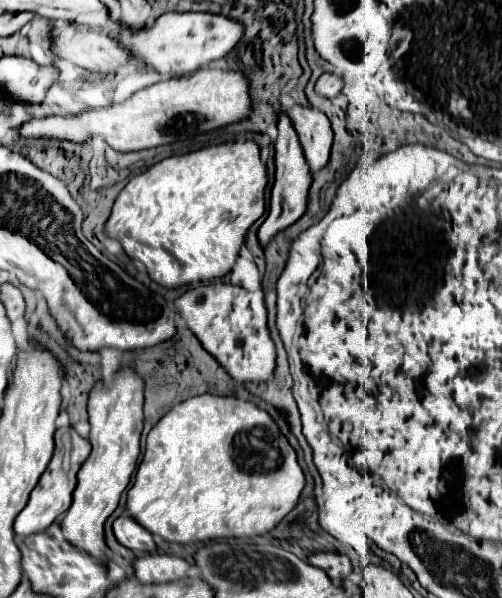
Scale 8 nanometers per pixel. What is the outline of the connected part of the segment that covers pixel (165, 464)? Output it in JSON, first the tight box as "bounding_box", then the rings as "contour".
{"bounding_box":[127,394,305,542],"contour":[[[201,394],[173,406],[149,432],[135,484],[127,492],[127,512],[151,534],[167,542],[205,542],[213,538],[247,538],[265,534],[293,510],[305,476],[295,450],[271,416],[251,402],[233,396]]]}

